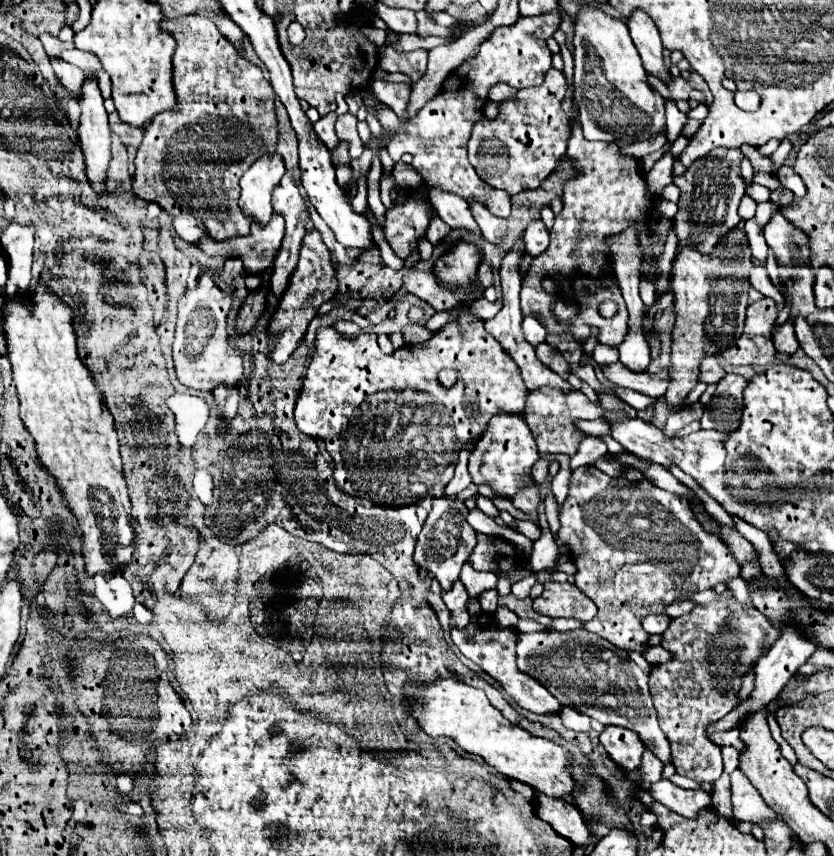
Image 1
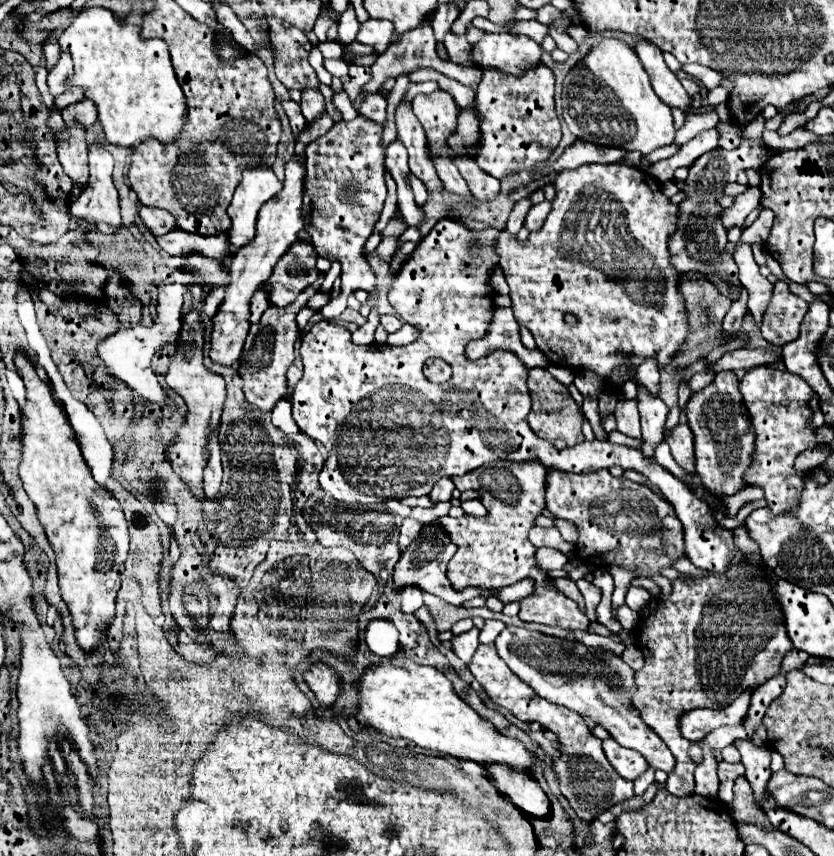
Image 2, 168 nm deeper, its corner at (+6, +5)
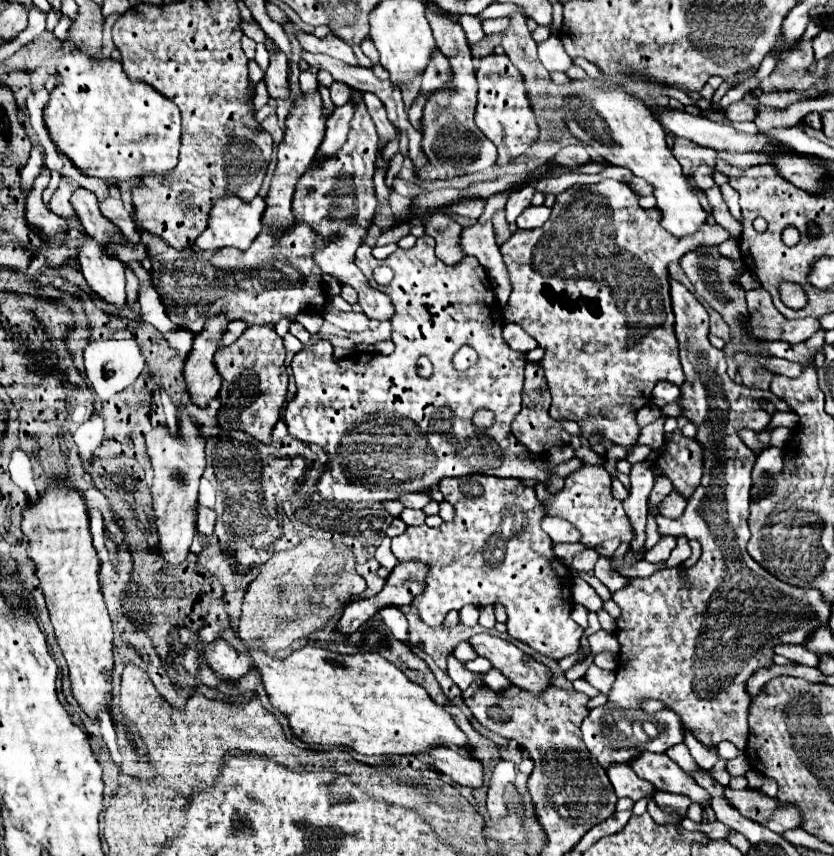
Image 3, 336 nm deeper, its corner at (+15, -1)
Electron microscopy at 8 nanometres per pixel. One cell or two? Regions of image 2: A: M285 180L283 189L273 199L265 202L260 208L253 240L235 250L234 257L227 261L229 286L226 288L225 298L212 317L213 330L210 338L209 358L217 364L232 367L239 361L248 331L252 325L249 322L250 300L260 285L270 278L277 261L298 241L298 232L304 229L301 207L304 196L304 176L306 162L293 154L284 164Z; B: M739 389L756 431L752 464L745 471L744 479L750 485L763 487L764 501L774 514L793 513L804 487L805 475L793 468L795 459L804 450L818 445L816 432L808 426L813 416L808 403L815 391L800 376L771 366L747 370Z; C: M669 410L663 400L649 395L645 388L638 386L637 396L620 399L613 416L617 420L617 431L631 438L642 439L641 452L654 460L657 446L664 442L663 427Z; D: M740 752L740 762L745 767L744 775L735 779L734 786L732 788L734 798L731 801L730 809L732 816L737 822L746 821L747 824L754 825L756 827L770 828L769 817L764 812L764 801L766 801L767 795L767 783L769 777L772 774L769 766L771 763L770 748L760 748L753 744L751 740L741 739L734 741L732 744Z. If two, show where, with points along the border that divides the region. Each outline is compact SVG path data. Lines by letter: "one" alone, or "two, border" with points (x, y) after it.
A: one
B: one
C: two, border (636, 396), (639, 417), (642, 438)
D: two, border (744, 775), (752, 790), (754, 802), (763, 811)

